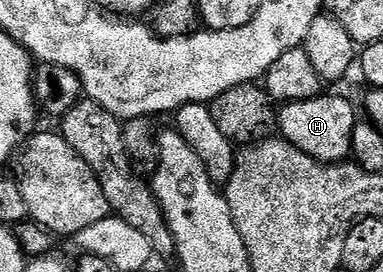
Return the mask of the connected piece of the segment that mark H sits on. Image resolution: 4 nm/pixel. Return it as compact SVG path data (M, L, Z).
M322 94L310 100L300 100L284 105L279 112L279 132L303 154L321 164L342 163L351 153L351 134L359 116L349 100L341 96Z

